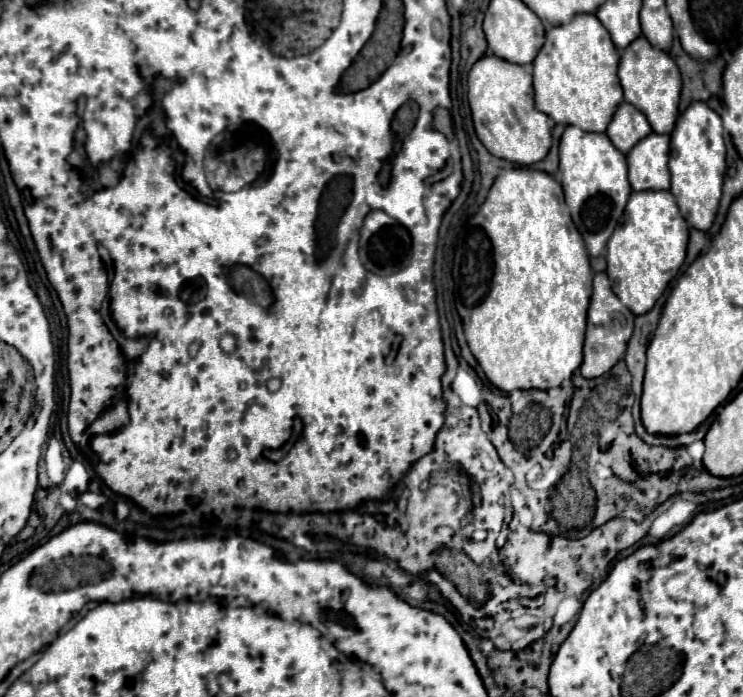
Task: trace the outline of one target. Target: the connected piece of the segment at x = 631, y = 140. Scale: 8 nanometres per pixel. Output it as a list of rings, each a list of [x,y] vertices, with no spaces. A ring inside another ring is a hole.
[[[622,101],[606,129],[606,135],[614,143],[614,147],[622,153],[628,153],[640,139],[652,133],[652,127],[642,111],[634,105]]]

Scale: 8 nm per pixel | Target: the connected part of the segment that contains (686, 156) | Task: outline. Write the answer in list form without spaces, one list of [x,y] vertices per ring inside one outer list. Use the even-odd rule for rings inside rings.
[[[692,101],[684,113],[680,113],[676,127],[670,135],[670,161],[672,175],[670,193],[674,193],[676,205],[686,223],[694,229],[708,231],[718,211],[722,195],[722,179],[726,171],[726,147],[722,139],[722,121],[704,101]]]

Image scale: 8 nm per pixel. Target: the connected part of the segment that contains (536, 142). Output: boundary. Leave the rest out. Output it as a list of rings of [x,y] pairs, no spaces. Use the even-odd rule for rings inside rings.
[[[488,49],[468,73],[468,103],[476,135],[492,155],[516,165],[532,165],[546,157],[552,143],[552,119],[534,107],[530,65],[504,61]]]

